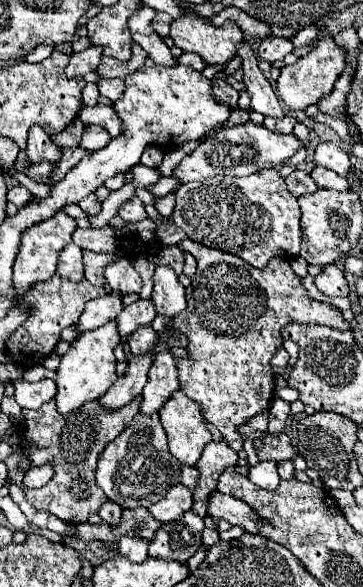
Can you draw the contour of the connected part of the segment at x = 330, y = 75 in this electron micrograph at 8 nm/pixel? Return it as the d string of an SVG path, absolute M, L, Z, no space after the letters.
M327 36L315 46L315 50L311 54L299 58L297 64L281 68L281 76L277 78L275 92L291 110L305 110L307 106L317 104L319 98L327 96L333 90L333 84L337 82L343 68L345 68L345 56L333 42L333 38Z

